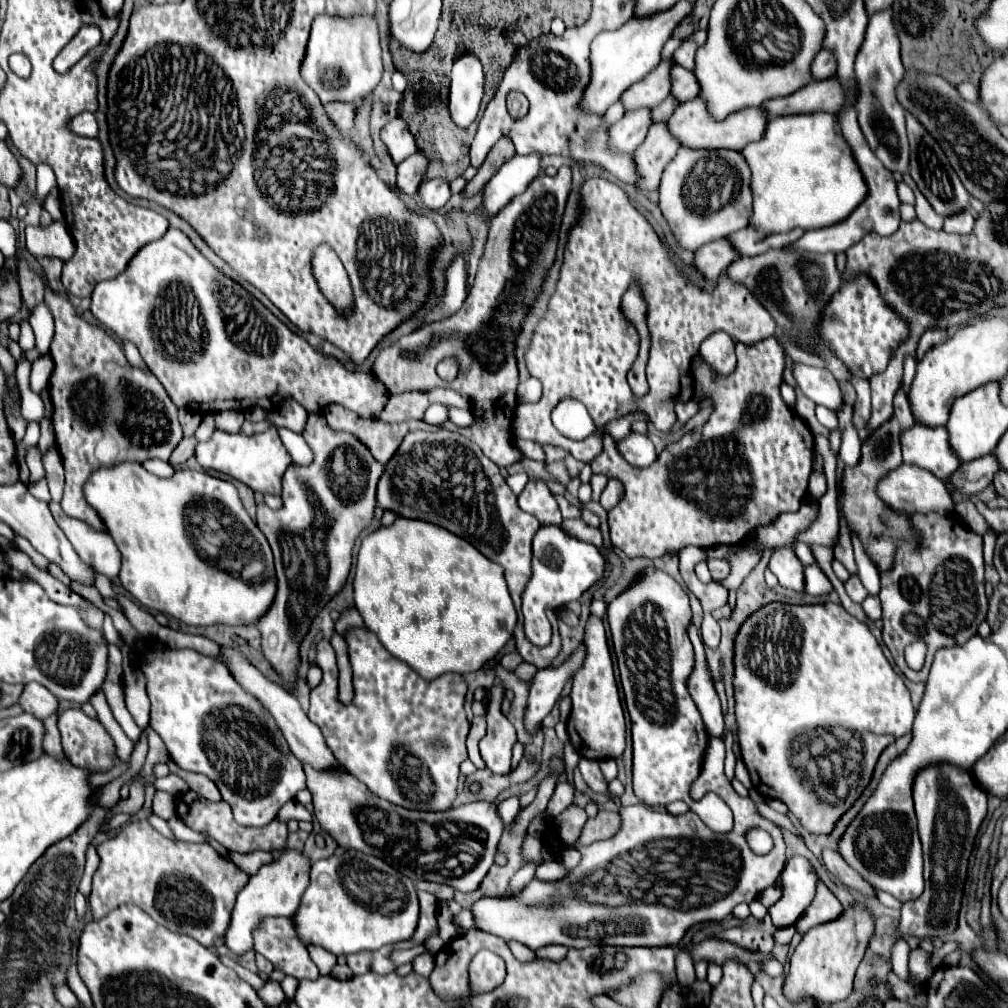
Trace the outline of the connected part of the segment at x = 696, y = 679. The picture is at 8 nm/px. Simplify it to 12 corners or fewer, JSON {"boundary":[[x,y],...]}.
{"boundary":[[694,625],[695,661],[688,691],[710,735],[724,733],[720,699]]}

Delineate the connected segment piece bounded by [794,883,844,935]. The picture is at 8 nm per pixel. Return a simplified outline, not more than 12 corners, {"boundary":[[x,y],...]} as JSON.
{"boundary":[[820,883],[814,901],[794,925],[804,935],[844,913],[842,903]]}

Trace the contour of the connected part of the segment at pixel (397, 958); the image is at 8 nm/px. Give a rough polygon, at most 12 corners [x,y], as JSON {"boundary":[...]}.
{"boundary":[[424,945],[414,949],[396,949],[390,961],[400,967],[410,963],[424,951]]}

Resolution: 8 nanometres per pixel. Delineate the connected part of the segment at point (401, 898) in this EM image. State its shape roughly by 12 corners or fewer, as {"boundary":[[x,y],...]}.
{"boundary":[[380,857],[312,865],[304,945],[350,955],[408,941],[418,895]]}

